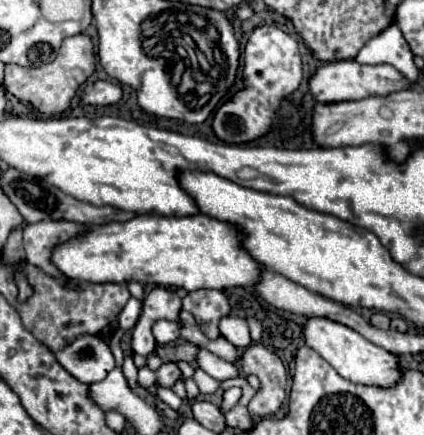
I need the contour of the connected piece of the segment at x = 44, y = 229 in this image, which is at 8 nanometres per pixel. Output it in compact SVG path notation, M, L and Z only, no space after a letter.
M43 220L39 224L27 224L23 228L23 244L25 244L25 252L27 252L27 262L39 266L43 272L57 276L61 280L67 280L49 260L51 256L51 248L75 234L79 234L83 230L81 224L73 224L73 222L53 222L53 220Z

